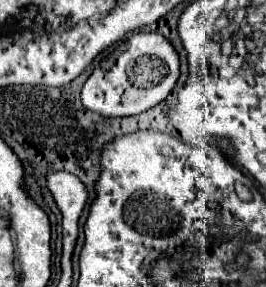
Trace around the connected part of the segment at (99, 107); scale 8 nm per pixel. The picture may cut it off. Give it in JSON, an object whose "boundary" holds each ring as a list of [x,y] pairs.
{"boundary":[[[143,31],[135,33],[127,41],[129,49],[119,55],[111,69],[97,67],[85,81],[81,101],[87,109],[103,117],[129,117],[139,115],[153,105],[165,101],[179,79],[179,55],[173,45],[159,33]]]}

